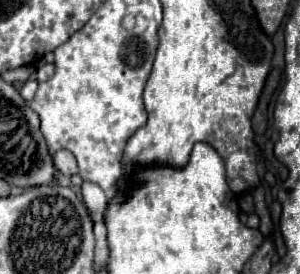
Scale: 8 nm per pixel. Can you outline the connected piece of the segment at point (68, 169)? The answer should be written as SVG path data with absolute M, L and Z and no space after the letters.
M66 149L54 153L54 165L56 165L56 169L58 169L62 175L66 175L66 177L72 177L74 173L78 173L76 157L74 157L70 151L66 151Z

